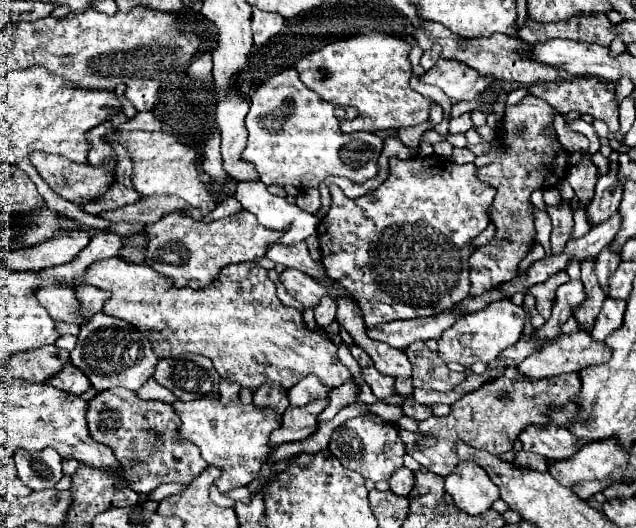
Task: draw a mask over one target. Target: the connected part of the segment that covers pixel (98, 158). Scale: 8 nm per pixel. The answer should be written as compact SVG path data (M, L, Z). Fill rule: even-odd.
M102 123L102 125L94 127L94 129L88 133L88 141L92 141L92 143L90 143L92 147L90 147L90 153L88 153L88 163L90 163L90 165L102 165L108 155L114 155L114 149L112 149L110 143L104 139L104 137L110 133L112 133L110 123Z

